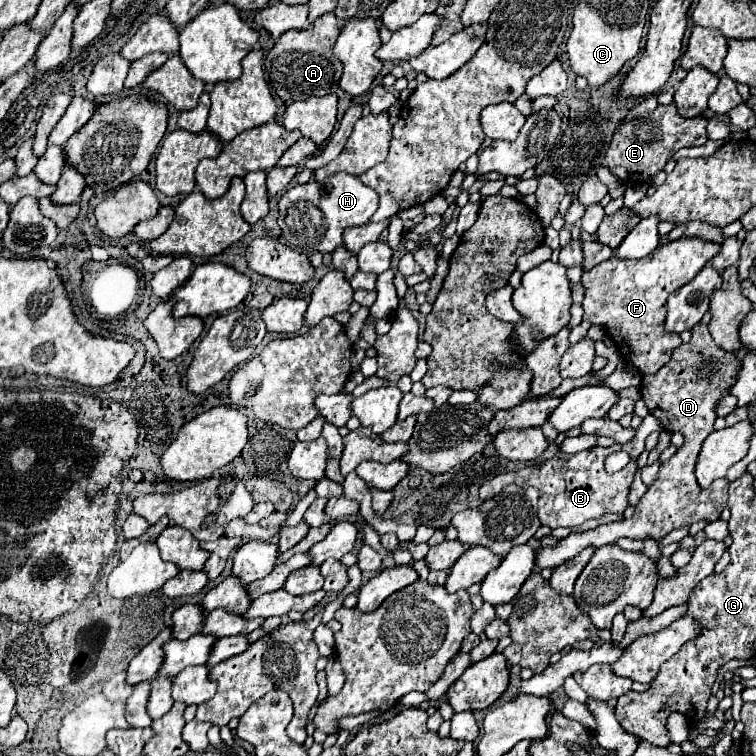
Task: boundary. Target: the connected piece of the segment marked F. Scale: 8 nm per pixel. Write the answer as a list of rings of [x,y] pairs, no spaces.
[[[679,238],[659,246],[641,260],[605,260],[601,266],[583,272],[583,320],[603,326],[623,356],[627,356],[641,374],[655,374],[669,362],[669,356],[681,344],[677,334],[667,334],[663,328],[669,294],[691,282],[719,250],[721,244],[705,242],[701,238]]]

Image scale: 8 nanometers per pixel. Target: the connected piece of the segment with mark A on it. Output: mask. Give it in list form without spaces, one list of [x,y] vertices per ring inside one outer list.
[[[325,14],[307,30],[285,32],[265,56],[265,70],[275,88],[275,94],[283,102],[303,100],[311,96],[325,96],[339,86],[341,62],[333,58],[331,50],[339,36],[339,20],[335,14]]]

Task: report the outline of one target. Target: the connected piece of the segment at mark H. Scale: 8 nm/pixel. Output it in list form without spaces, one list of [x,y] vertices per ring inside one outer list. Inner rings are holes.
[[[333,174],[323,182],[311,180],[307,184],[289,188],[279,200],[279,226],[293,250],[299,250],[307,256],[315,252],[333,252],[337,246],[341,246],[341,234],[345,228],[369,222],[369,218],[377,210],[377,202],[377,192],[365,186],[357,176]],[[313,204],[317,204],[317,208]]]

